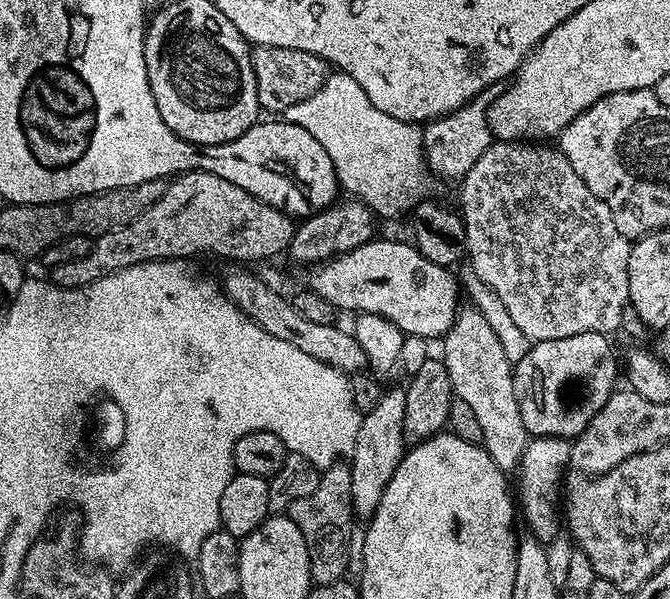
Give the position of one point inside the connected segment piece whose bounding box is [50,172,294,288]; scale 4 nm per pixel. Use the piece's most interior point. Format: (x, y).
(199, 212)

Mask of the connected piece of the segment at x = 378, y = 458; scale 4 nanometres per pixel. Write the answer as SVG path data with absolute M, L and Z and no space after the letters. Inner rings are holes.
M388 388L378 398L378 406L374 410L363 413L358 430L358 438L354 442L354 450L350 453L352 469L352 511L357 517L371 518L378 510L378 502L382 502L382 494L386 494L386 486L390 486L390 478L394 470L398 470L400 459L406 451L404 439L404 419L406 418L406 394L404 388Z

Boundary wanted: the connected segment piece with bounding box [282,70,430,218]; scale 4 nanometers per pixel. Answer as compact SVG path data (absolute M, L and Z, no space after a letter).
M333 71L309 100L290 106L282 116L318 138L326 154L330 154L330 162L334 162L339 187L343 191L345 188L349 197L367 204L377 217L411 213L425 199L430 172L425 163L421 125L382 114L366 98L366 90L345 72Z

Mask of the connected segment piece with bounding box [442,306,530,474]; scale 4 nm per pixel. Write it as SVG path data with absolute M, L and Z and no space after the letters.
M464 306L456 313L456 320L442 338L444 353L442 359L450 374L455 398L461 399L474 410L482 428L482 447L505 474L519 469L524 451L528 448L529 434L522 422L522 410L518 410L518 398L514 394L512 381L513 364L502 351L502 342L486 318L473 306Z

